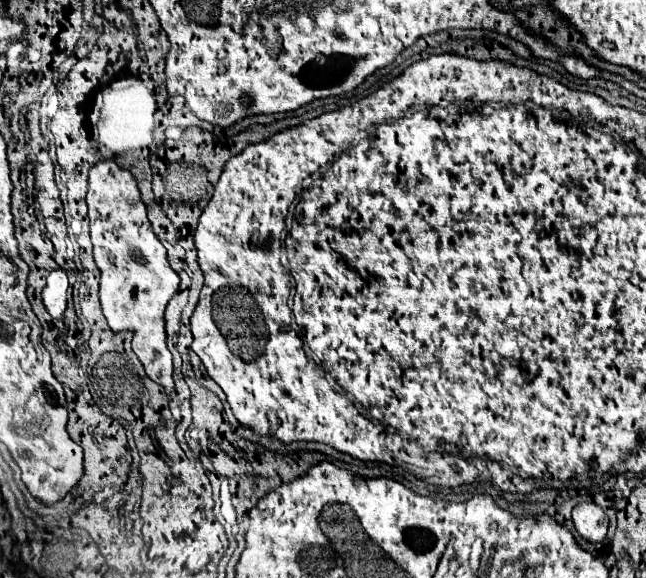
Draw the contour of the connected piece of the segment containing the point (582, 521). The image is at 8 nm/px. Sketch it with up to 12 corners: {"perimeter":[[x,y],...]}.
{"perimeter":[[593,502],[573,508],[575,530],[589,542],[603,542],[605,510]]}

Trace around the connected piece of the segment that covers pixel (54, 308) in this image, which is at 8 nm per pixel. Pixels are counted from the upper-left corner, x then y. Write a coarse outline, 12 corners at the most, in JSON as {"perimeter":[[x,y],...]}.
{"perimeter":[[53,270],[43,288],[43,304],[53,318],[67,306],[67,274]]}

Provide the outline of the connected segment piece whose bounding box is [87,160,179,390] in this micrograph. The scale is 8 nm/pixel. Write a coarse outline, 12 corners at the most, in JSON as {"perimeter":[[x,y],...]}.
{"perimeter":[[89,170],[99,302],[173,390],[165,308],[179,274],[129,170]]}

